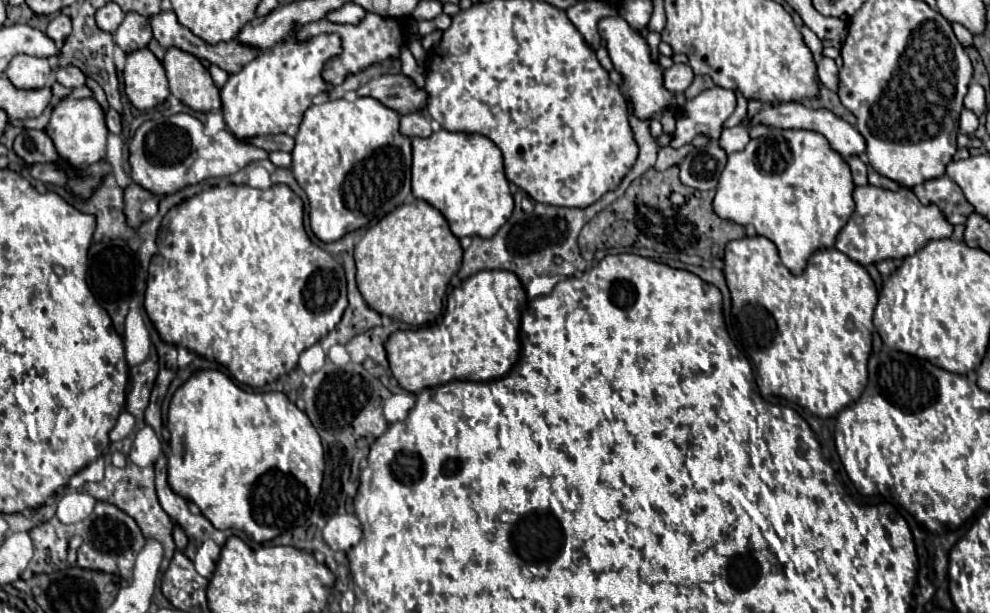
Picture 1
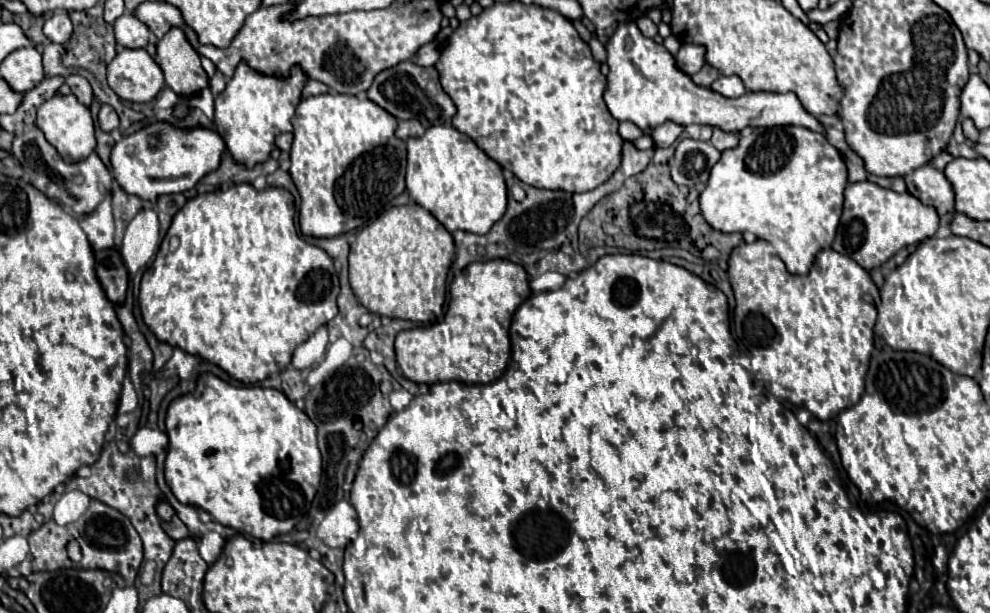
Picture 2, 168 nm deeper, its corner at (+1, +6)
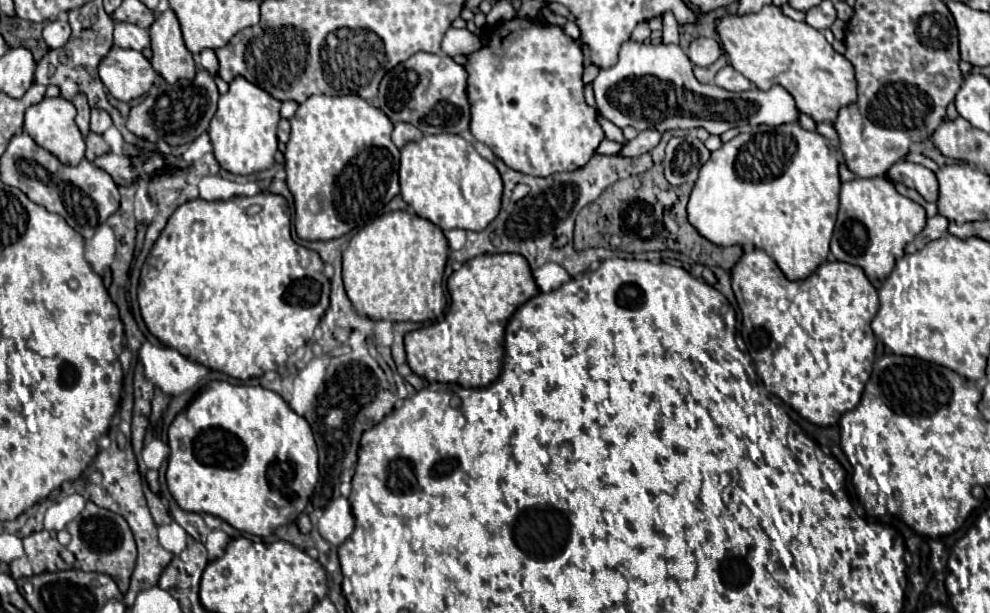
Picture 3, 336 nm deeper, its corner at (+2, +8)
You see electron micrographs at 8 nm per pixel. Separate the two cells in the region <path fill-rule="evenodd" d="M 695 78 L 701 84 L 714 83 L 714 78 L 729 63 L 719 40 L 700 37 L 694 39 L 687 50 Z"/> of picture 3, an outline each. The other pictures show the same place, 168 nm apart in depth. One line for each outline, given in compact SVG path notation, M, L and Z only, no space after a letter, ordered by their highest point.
M700 37L694 39L687 50L692 65L706 67L724 55L724 49L719 40L715 38Z
M724 54L721 55L721 57L718 58L718 60L716 60L713 64L706 67L694 65L692 70L698 82L701 82L701 84L711 84L714 83L714 78L717 72L719 72L721 68L725 67L727 63L729 63L729 61L726 54Z

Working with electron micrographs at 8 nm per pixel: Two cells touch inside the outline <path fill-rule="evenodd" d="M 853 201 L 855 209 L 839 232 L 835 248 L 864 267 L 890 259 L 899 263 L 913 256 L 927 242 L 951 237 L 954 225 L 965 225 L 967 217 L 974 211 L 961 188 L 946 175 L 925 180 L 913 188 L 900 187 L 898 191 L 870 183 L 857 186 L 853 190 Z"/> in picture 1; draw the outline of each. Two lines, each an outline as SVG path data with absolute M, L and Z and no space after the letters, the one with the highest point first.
M943 175L939 178L925 180L910 189L913 190L921 204L925 206L933 204L939 207L951 225L965 225L967 217L974 211L973 206L965 199L961 188L949 176Z
M868 183L855 187L853 201L855 209L839 232L835 248L864 267L890 259L899 263L913 256L927 242L949 238L954 231L954 225L945 219L939 207L921 204L910 188L900 187L898 191L891 191Z

